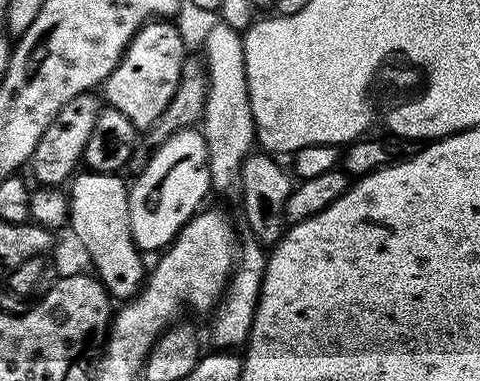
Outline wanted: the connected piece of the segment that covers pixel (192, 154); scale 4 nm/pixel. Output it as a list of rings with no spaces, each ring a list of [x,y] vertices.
[[[188,130],[170,136],[147,156],[147,164],[138,169],[137,175],[127,193],[131,237],[140,253],[158,253],[166,249],[191,217],[204,207],[203,199],[212,191],[207,143],[202,131]]]

